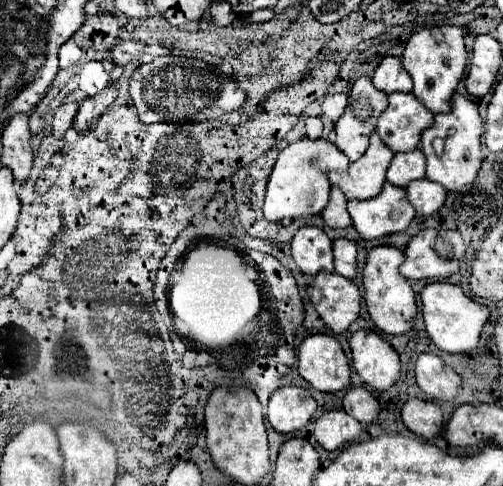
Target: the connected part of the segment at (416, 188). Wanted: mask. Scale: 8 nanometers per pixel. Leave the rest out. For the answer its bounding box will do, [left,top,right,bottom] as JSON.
[407,179,447,215]

